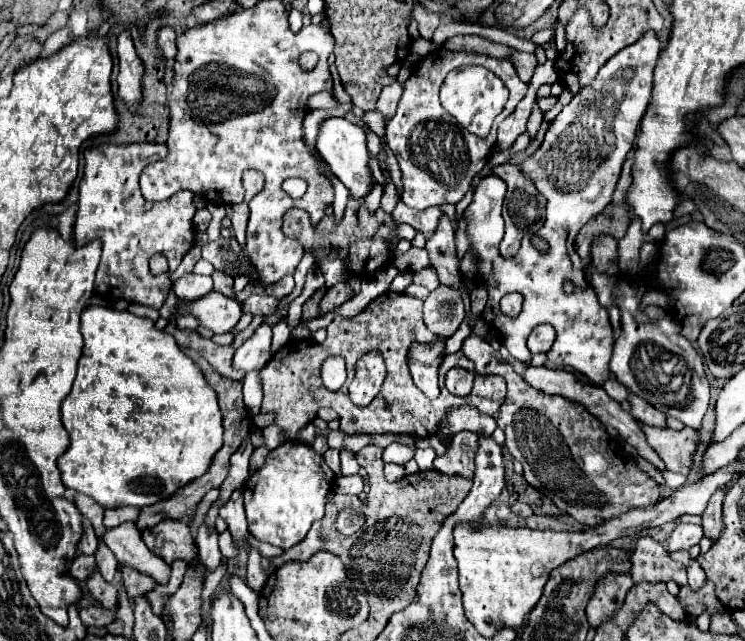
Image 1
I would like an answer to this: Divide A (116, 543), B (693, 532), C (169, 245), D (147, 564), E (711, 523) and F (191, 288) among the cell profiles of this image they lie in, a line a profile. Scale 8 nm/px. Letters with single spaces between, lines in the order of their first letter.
A D
B
C
E
F

